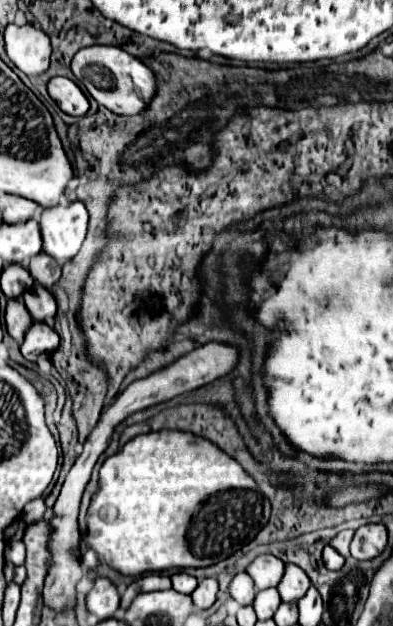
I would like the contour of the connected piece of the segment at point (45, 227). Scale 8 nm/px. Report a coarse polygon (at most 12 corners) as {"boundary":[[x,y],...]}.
{"boundary":[[43,209],[43,251],[57,263],[85,241],[87,209]]}

